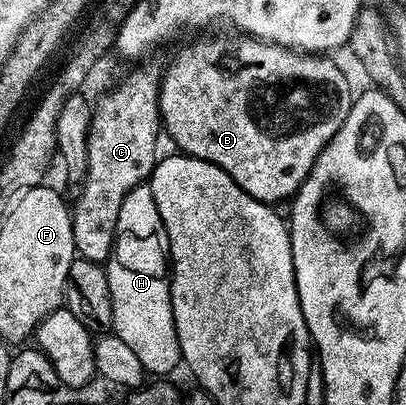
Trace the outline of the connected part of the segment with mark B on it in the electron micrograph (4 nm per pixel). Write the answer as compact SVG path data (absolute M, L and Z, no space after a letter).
M232 35L213 36L210 40L201 40L198 44L191 45L186 52L179 53L169 66L167 64L161 78L159 103L163 132L181 147L178 149L184 155L194 156L219 166L242 190L251 194L251 198L262 200L264 204L273 206L278 203L276 200L288 201L296 194L297 187L307 178L315 158L319 158L319 154L325 149L327 142L331 142L331 138L339 130L339 126L343 126L343 122L353 105L355 92L349 89L349 80L345 77L344 70L328 55L294 52L291 48L269 44L266 40L256 40L253 36Z

